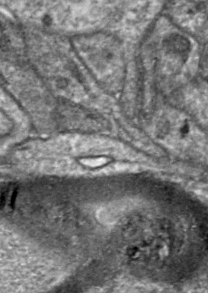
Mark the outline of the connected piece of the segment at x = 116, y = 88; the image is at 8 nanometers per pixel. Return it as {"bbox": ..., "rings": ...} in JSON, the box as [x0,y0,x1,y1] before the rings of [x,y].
{"bbox":[70,32,125,96],"rings":[[[104,32],[77,35],[70,40],[98,84],[106,92],[118,96],[125,79],[125,59],[120,41]]]}

